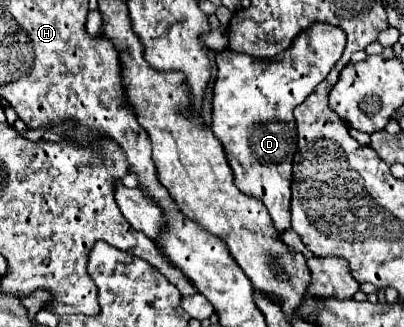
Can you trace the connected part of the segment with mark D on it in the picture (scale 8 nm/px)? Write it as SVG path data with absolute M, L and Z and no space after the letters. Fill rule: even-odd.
M315 23L309 29L303 29L289 49L267 61L239 55L229 49L217 53L211 131L223 143L235 175L235 185L245 195L263 201L279 233L291 229L291 163L297 149L293 109L327 77L343 55L345 41L347 35L341 27ZM225 105L231 107L231 113L225 113Z

